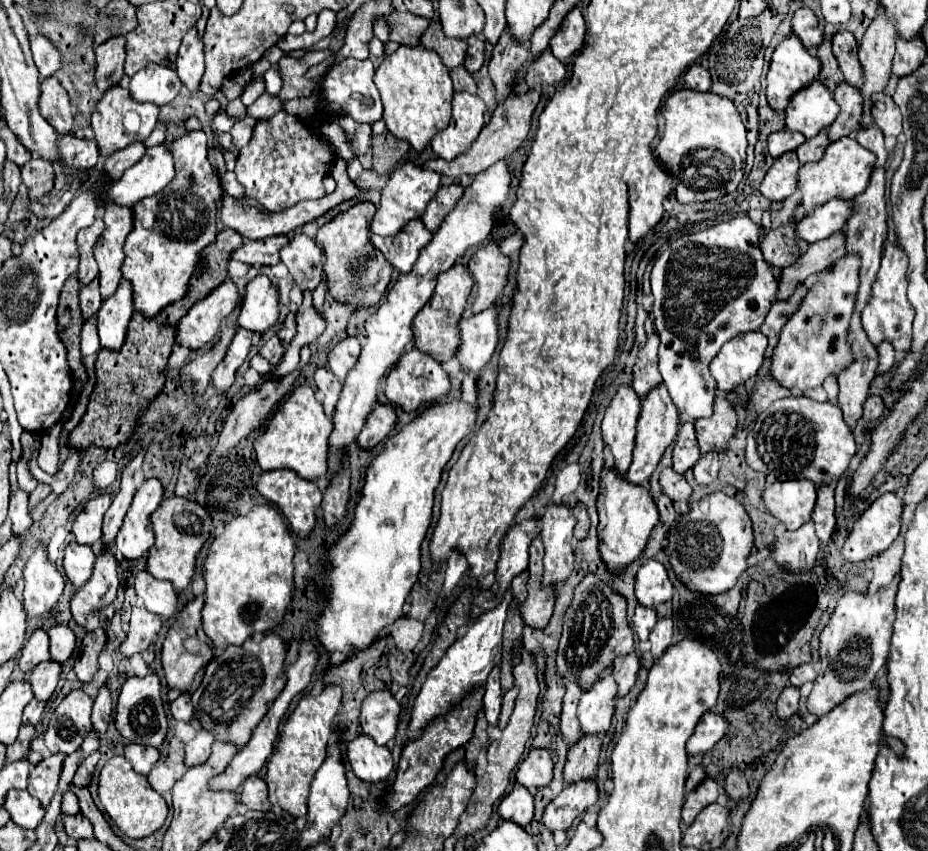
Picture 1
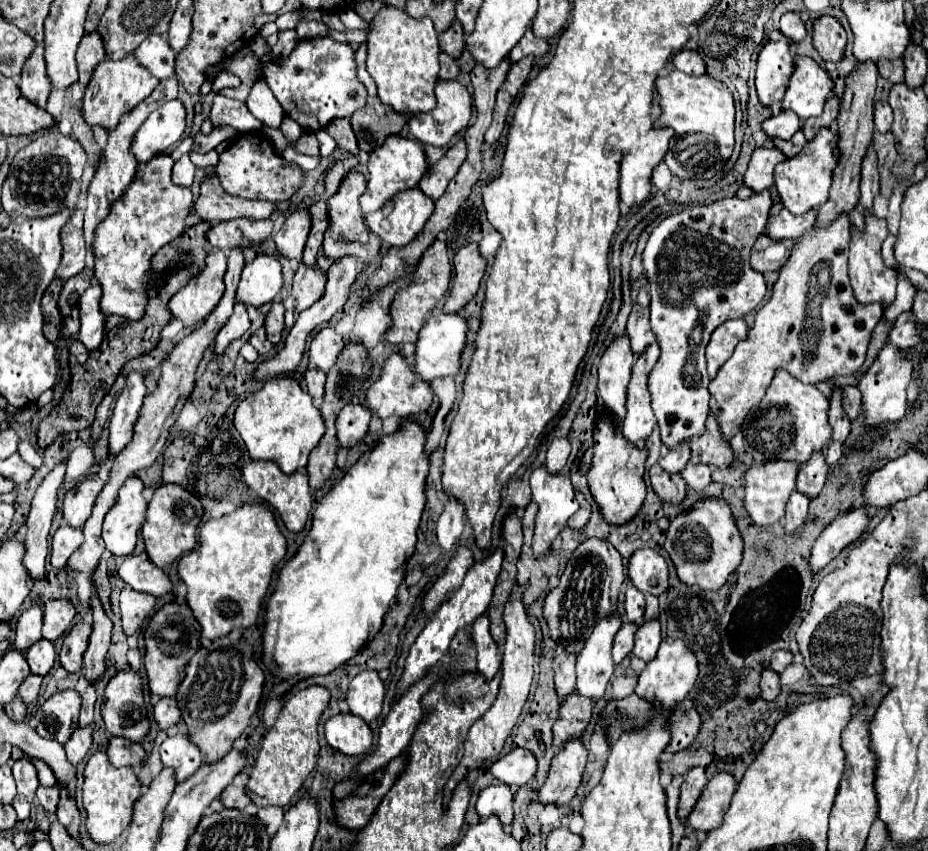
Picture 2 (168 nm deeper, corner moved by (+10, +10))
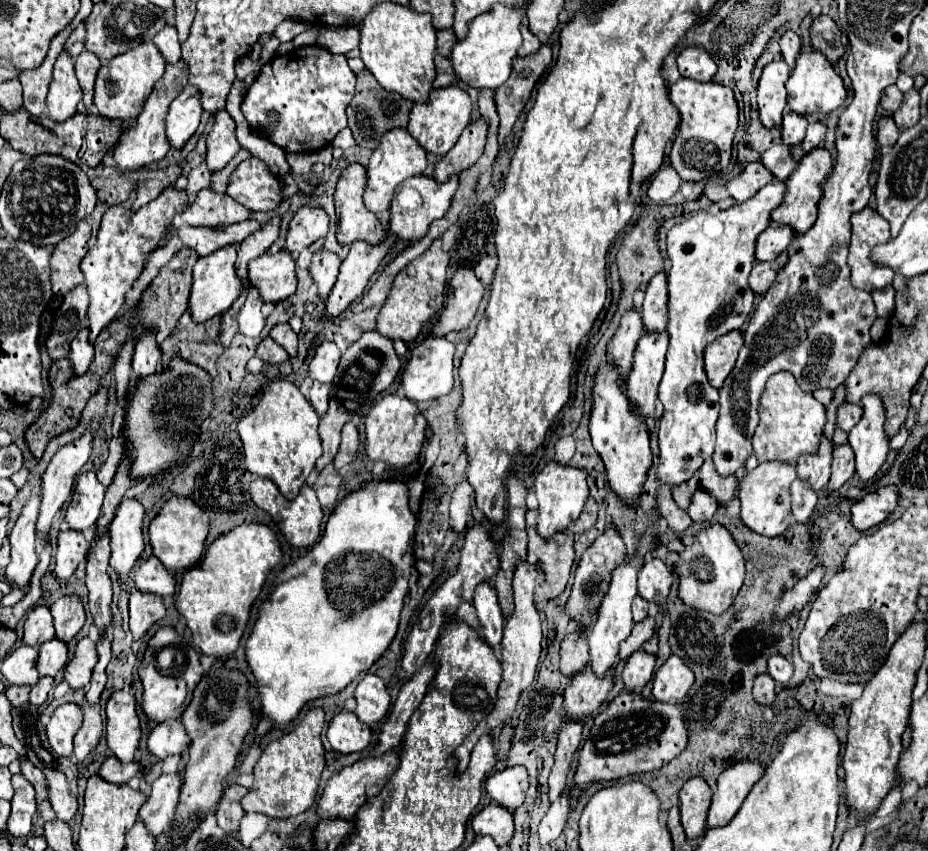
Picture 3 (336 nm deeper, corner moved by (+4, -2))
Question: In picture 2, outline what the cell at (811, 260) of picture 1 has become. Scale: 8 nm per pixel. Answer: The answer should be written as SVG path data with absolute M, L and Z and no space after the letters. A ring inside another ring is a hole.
M860 64L860 68L854 66L854 70L846 76L846 88L844 88L844 98L840 106L840 114L836 118L838 124L838 148L840 148L840 158L838 158L838 168L834 170L834 182L830 188L830 198L826 204L818 208L818 220L816 228L826 228L840 212L850 212L858 198L860 198L860 162L862 156L866 154L868 144L872 142L874 134L874 118L872 118L872 104L874 104L874 92L876 92L876 78L878 78L878 68L876 64Z

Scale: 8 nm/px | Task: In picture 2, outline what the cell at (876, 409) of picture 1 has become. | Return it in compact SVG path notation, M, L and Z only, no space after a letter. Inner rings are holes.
M844 386L844 410L848 412L848 418L854 420L860 414L860 408L862 408L860 390L854 386Z

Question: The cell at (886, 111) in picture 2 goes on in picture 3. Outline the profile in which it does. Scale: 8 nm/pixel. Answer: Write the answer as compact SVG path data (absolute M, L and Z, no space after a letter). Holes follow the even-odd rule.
M882 116L878 120L878 128L876 128L876 138L878 138L880 146L884 146L884 148L894 146L896 140L898 140L898 136L900 136L900 132L898 132L892 116Z

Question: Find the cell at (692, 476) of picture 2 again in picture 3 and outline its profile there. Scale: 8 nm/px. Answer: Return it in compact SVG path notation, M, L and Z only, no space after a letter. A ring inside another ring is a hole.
M698 488L696 494L692 496L690 506L688 506L688 514L692 516L692 522L708 522L708 520L712 520L716 510L718 510L716 500L706 490Z

